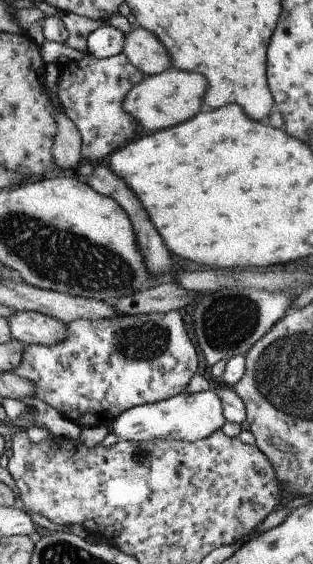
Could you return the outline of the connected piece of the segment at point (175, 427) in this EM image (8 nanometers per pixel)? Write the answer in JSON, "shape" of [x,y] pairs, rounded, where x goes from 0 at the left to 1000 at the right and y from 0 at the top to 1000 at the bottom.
{"shape":[[[668,684],[636,695],[581,695],[527,709],[419,722],[377,734],[342,757],[348,768],[364,768],[390,782],[527,778],[617,784],[677,773],[684,764],[706,761],[722,748],[709,709],[684,686]]]}

